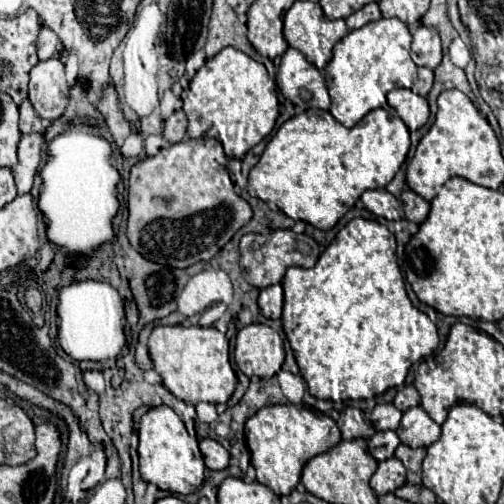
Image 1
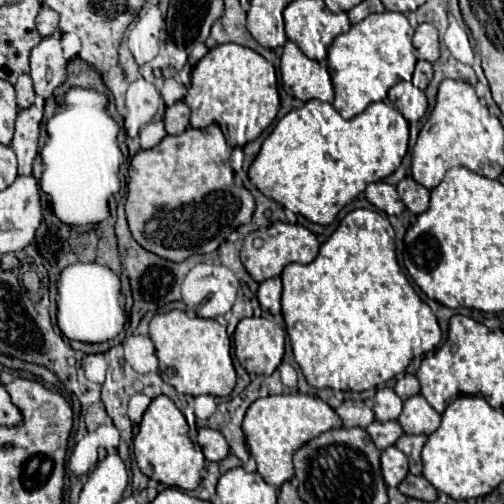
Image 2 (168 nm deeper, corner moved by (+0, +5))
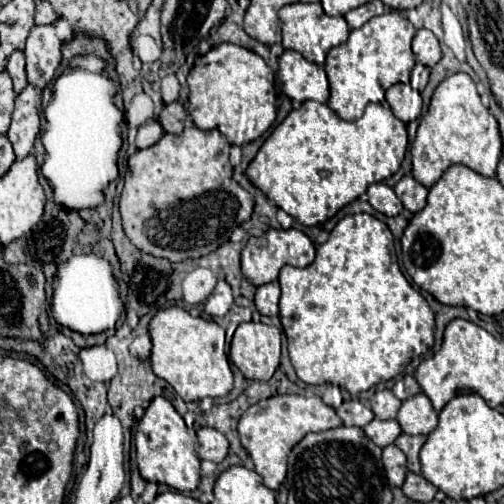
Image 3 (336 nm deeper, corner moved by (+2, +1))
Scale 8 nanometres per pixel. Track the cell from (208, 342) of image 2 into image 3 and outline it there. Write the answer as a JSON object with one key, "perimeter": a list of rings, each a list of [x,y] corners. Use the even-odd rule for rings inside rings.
{"perimeter":[[[171,306],[153,316],[149,322],[149,334],[153,342],[149,358],[153,372],[167,380],[185,402],[207,396],[219,398],[231,392],[233,374],[229,368],[228,354],[225,354],[225,330],[219,324],[201,316],[191,316],[185,308]]]}

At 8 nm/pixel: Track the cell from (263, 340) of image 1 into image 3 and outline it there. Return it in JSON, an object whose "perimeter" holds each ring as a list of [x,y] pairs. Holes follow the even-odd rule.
{"perimeter":[[[245,322],[233,334],[229,358],[247,380],[269,380],[279,366],[282,330],[263,322]]]}

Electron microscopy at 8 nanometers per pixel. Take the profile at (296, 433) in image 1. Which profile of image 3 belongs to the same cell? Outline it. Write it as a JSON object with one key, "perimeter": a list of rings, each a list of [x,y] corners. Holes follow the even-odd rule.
{"perimeter":[[[283,394],[283,396],[271,396],[265,400],[259,400],[251,408],[243,412],[237,424],[237,432],[241,438],[243,448],[249,452],[255,464],[255,472],[261,474],[263,482],[277,490],[287,474],[287,454],[291,448],[309,432],[323,432],[331,428],[339,428],[343,420],[337,416],[337,412],[323,404],[319,396],[297,396],[297,394]]]}

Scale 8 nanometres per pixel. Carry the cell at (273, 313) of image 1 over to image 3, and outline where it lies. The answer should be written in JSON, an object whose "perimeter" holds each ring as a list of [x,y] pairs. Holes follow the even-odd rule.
{"perimeter":[[[269,282],[257,288],[255,294],[255,306],[259,314],[263,316],[277,316],[279,314],[280,285],[277,282]]]}

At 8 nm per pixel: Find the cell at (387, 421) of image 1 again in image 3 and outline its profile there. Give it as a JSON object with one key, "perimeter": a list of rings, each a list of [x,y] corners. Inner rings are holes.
{"perimeter":[[[383,388],[383,390],[375,392],[373,404],[371,404],[371,410],[373,410],[375,418],[379,418],[379,420],[395,418],[399,408],[401,408],[401,400],[389,388]]]}

